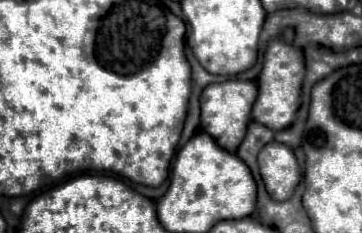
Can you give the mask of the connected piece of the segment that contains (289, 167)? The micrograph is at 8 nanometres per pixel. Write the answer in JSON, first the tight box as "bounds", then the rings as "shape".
{"bounds":[257,142,301,202],"shape":[[[269,142],[259,152],[257,160],[269,196],[279,202],[289,200],[301,178],[293,150],[285,144]]]}

